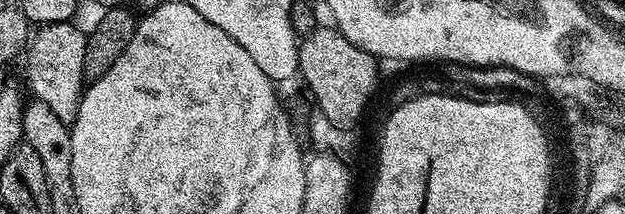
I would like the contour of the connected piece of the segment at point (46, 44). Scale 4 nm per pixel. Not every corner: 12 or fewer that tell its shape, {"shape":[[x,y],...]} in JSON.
{"shape":[[45,24],[25,49],[31,96],[65,125],[85,91],[84,29]]}

